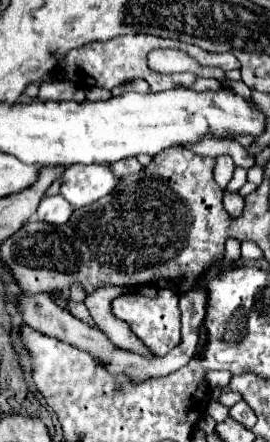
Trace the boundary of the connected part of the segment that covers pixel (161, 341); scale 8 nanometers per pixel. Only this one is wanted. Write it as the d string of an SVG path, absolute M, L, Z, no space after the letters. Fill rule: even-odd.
M159 291L157 299L145 299L137 293L123 293L113 301L113 315L125 321L131 327L131 331L153 351L153 355L163 357L181 342L181 311L179 311L177 299L179 297L171 291Z

